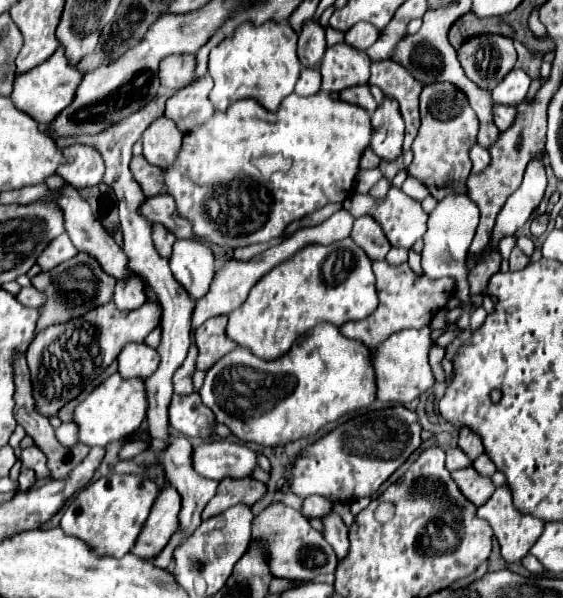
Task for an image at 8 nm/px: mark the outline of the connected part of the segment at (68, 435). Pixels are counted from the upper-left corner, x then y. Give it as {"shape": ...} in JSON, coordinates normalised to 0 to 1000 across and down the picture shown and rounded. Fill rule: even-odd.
{"shape":[[[112,707],[101,721],[101,737],[108,737],[112,744],[133,744],[137,741],[137,711],[133,707]]]}

